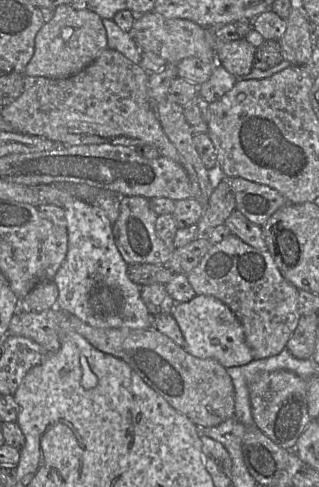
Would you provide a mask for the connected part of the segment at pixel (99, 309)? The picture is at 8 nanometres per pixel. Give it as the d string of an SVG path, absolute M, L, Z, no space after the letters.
M81 199L66 203L64 206L68 231L68 248L65 260L55 274L53 281L58 287L56 307L77 316L85 323L96 328L146 329L153 325L152 315L141 298L140 286L127 275L128 264L119 252L106 213L99 207Z

